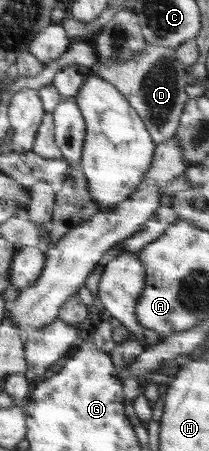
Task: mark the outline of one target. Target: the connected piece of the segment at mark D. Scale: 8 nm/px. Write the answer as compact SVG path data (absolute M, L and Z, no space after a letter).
M145 42L145 48L135 53L124 64L106 66L96 61L91 73L101 77L122 93L128 103L142 117L152 142L156 146L174 137L179 131L179 119L190 101L185 88L188 85L187 69L184 63L175 58L173 47L160 47Z

